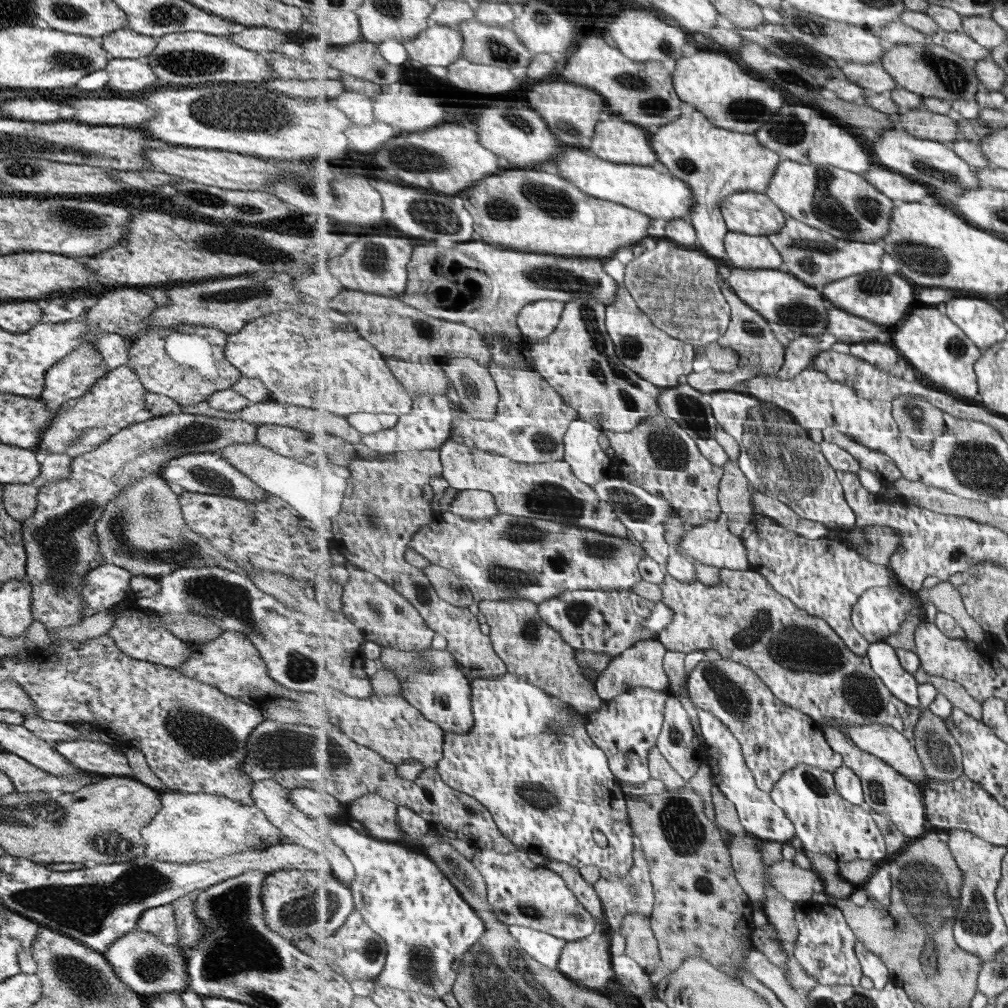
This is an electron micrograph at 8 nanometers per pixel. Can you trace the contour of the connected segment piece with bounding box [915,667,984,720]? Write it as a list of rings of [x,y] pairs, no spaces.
[[[923,667],[915,673],[915,676],[919,684],[933,683],[953,707],[964,710],[977,720],[982,720],[984,715],[983,703],[977,700],[961,683],[949,679],[932,678]]]

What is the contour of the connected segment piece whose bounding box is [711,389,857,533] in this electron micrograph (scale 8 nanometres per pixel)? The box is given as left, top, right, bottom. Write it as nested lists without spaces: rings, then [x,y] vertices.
[[[741,389],[711,392],[711,410],[717,423],[739,445],[737,465],[747,476],[752,491],[764,493],[766,496],[784,502],[800,517],[822,523],[830,531],[850,532],[857,526],[856,512],[847,503],[843,486],[835,469],[826,460],[820,444],[809,438],[805,428],[799,428],[792,412],[743,393]]]

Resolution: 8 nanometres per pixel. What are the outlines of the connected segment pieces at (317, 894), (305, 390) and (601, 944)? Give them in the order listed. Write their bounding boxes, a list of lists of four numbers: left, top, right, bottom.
[[260,869,388,982],[224,310,413,417],[558,930,617,988]]

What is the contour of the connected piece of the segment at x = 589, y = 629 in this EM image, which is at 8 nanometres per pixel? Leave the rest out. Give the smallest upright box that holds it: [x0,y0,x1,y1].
[539,590,657,654]

